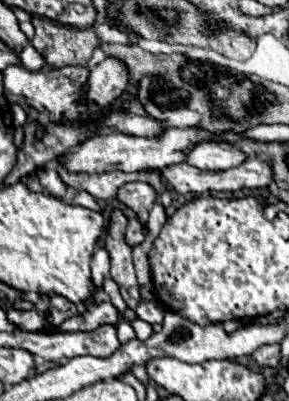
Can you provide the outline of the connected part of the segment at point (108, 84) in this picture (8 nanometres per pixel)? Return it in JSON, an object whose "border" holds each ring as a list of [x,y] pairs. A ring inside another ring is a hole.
{"border":[[[108,56],[90,72],[88,96],[100,108],[106,108],[110,100],[116,100],[124,94],[124,90],[128,88],[128,82],[130,82],[130,74],[126,64],[118,58]]]}

